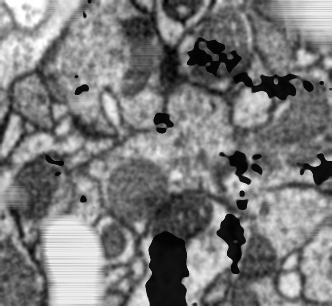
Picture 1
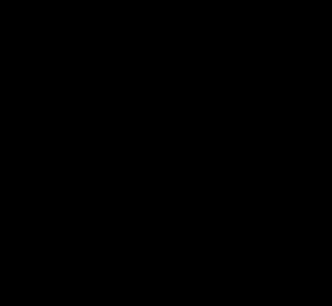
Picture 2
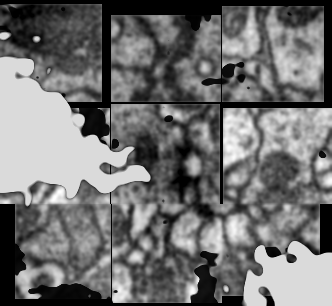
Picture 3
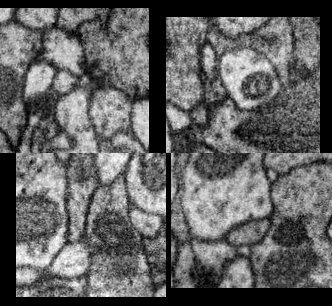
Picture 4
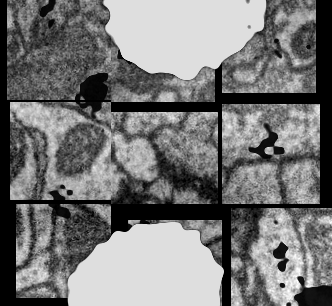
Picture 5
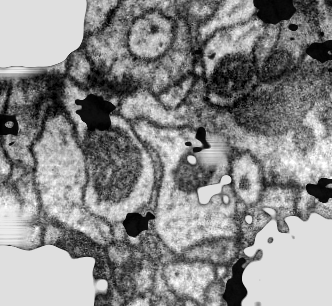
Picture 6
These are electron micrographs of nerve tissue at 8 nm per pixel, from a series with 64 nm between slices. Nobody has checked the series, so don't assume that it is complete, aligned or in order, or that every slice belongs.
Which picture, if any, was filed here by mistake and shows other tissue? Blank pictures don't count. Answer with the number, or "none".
none

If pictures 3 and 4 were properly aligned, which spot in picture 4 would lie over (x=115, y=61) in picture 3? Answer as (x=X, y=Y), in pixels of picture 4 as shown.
(x=18, y=15)

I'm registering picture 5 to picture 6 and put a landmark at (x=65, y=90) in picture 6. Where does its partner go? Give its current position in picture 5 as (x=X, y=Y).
(x=154, y=192)

